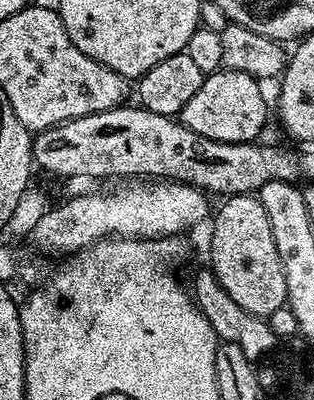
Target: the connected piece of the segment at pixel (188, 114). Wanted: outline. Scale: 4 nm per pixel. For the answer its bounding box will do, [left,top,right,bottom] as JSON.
[180,69,266,143]

